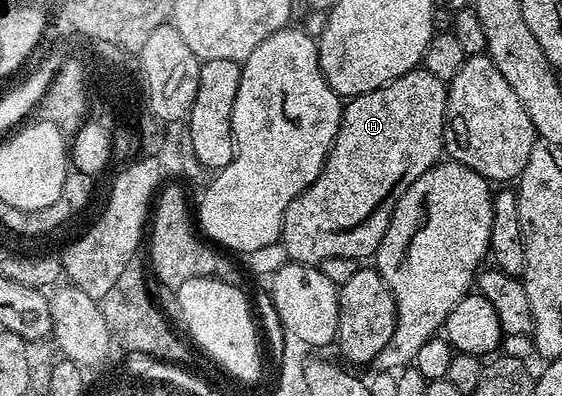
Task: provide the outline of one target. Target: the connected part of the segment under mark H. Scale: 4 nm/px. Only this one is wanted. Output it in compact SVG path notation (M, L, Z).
M423 69L406 73L386 85L374 89L370 93L351 96L351 98L343 104L344 112L340 118L340 128L336 134L334 145L326 157L322 173L301 195L294 197L294 201L290 201L290 205L286 209L284 220L280 226L280 243L282 244L282 248L284 247L285 253L288 254L285 256L287 256L291 262L307 263L309 265L319 265L319 263L326 261L330 257L350 257L357 261L371 260L376 254L378 245L382 245L382 237L386 237L386 229L390 225L390 217L394 213L396 202L402 197L402 193L406 193L406 189L409 185L414 181L418 181L418 177L422 177L422 173L426 173L431 167L435 167L437 163L441 162L442 156L445 154L444 118L446 117L447 100L448 88L445 83L438 77L434 77L434 73Z

